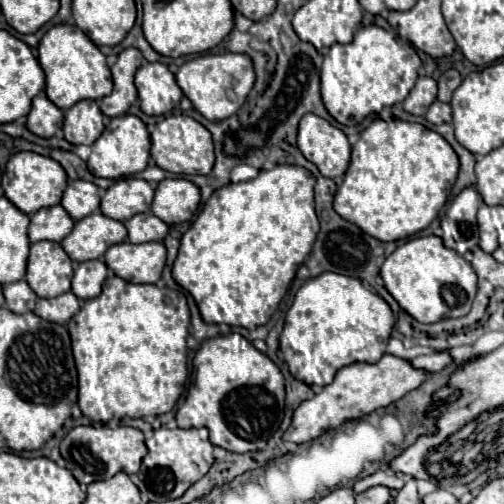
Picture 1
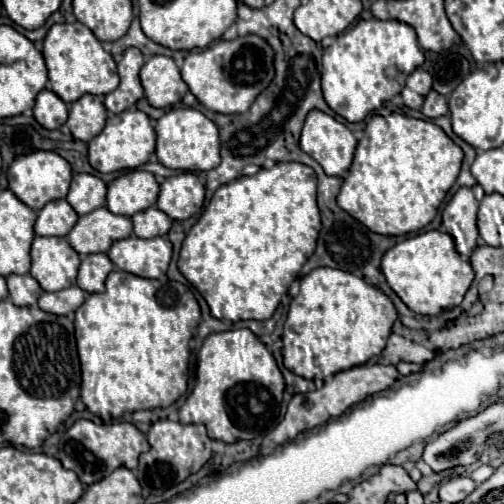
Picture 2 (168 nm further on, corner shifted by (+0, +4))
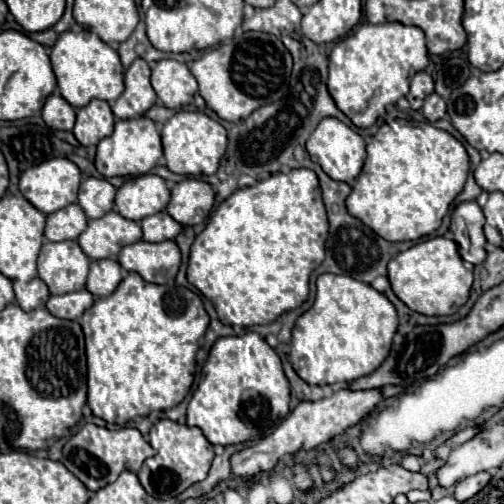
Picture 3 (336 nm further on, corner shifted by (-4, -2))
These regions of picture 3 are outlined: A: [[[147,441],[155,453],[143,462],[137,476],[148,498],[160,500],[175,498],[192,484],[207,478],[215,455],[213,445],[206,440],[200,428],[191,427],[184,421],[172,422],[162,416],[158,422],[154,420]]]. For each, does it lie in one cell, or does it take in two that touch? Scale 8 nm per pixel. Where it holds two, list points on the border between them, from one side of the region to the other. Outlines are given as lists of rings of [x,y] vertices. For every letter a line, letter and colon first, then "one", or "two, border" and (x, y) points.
A: one

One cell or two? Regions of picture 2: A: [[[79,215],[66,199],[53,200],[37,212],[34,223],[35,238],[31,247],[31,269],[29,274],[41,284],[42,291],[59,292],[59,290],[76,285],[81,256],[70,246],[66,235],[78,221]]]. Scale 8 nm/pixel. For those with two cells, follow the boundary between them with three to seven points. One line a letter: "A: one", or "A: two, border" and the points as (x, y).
A: two, border (35, 236), (50, 236), (64, 237)

